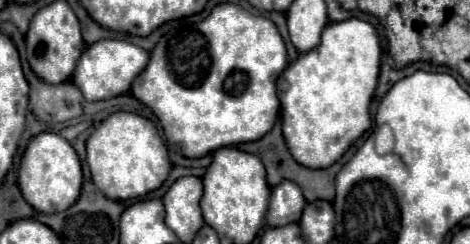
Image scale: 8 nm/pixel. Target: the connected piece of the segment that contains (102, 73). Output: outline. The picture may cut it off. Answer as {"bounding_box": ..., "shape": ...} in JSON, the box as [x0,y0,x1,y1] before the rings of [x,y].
{"bounding_box":[73,40,149,102],"shape":[[[99,40],[95,44],[87,46],[81,54],[73,74],[73,82],[85,96],[85,100],[95,102],[95,100],[107,100],[115,98],[119,94],[129,92],[133,78],[137,78],[143,70],[145,64],[149,62],[149,52],[143,48],[125,42],[125,40]]]}

